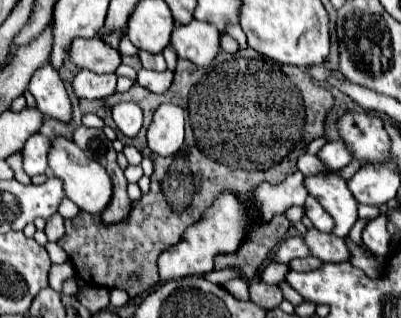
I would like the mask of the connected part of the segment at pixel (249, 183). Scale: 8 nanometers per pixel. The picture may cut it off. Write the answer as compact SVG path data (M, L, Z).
M243 49L243 51L237 51L235 55L219 53L213 59L213 63L209 63L207 67L195 67L189 61L179 61L173 85L161 95L151 93L149 89L135 83L127 93L115 93L109 99L97 99L97 101L83 99L79 105L81 105L83 113L97 113L105 121L105 125L117 129L117 125L113 123L113 117L111 117L111 107L121 101L137 103L145 115L143 129L139 131L137 137L125 137L123 133L119 133L119 139L123 141L123 145L133 145L143 155L151 155L145 133L151 123L153 111L161 103L175 103L175 105L189 111L191 127L195 133L193 143L191 143L191 147L183 145L177 155L171 155L171 157L153 155L151 157L153 165L155 165L155 173L151 177L151 191L147 195L143 195L137 203L133 203L133 211L127 221L123 221L119 225L103 225L99 215L91 215L91 213L81 211L75 219L65 221L67 231L65 231L65 237L59 239L59 245L67 251L69 261L75 265L77 277L81 277L85 283L101 285L101 287L109 287L109 289L119 287L119 289L125 289L129 295L135 295L135 293L143 295L143 293L151 291L159 281L159 275L157 275L159 253L165 251L167 247L175 245L179 241L179 237L183 235L183 231L189 225L197 223L205 215L205 211L213 205L217 195L231 191L239 197L239 201L245 205L245 209L251 211L255 187L259 187L263 181L277 185L287 175L293 175L297 171L297 157L305 153L307 143L311 139L325 135L327 111L333 107L335 99L327 89L315 85L303 69L293 67L293 65L281 65L271 59L265 59L263 55L257 55L257 51L253 51L253 49Z

